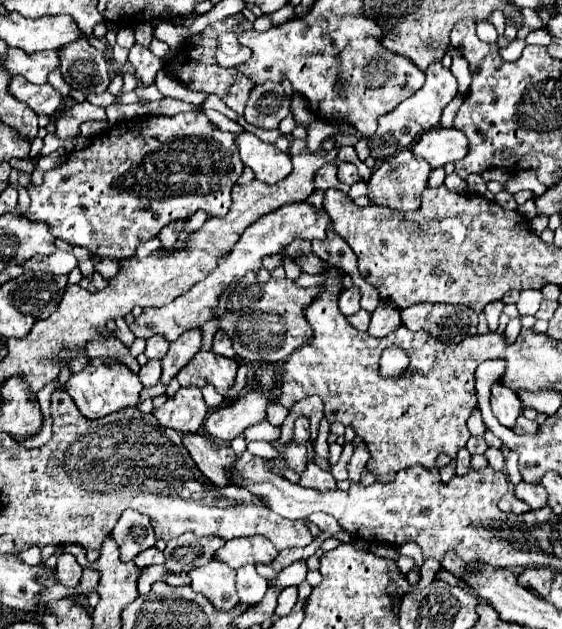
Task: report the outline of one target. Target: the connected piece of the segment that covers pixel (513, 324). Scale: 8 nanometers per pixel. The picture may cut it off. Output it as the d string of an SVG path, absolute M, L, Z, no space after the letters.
M521 316L509 320L509 324L505 328L505 340L507 340L507 344L513 344L517 340L519 332L521 332Z

